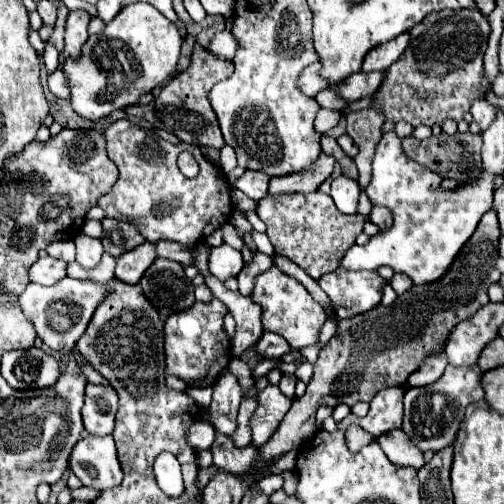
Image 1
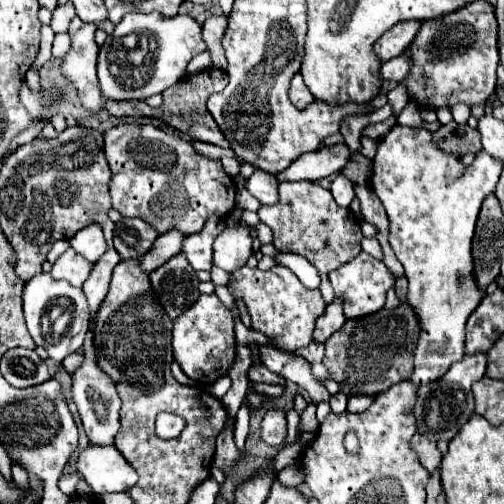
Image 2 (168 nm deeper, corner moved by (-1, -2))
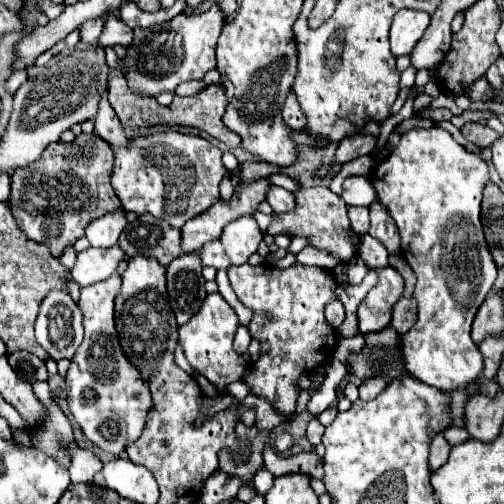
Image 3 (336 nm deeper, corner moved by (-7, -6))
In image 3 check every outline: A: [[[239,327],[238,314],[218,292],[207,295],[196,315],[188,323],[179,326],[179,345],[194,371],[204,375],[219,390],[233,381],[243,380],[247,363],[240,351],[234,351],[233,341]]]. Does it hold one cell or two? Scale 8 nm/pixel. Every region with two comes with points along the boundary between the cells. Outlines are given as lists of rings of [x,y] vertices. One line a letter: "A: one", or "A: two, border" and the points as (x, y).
A: one

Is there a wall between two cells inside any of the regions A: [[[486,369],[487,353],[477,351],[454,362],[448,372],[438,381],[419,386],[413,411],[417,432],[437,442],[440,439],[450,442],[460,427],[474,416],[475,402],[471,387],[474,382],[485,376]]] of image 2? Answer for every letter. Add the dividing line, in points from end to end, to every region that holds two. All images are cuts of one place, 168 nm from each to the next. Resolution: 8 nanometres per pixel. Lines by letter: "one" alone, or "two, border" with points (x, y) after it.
A: one

